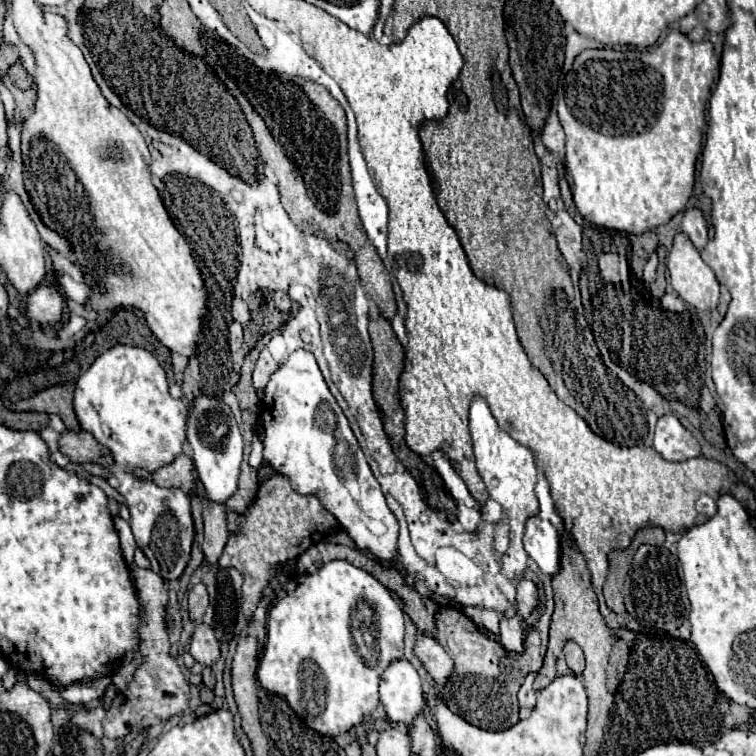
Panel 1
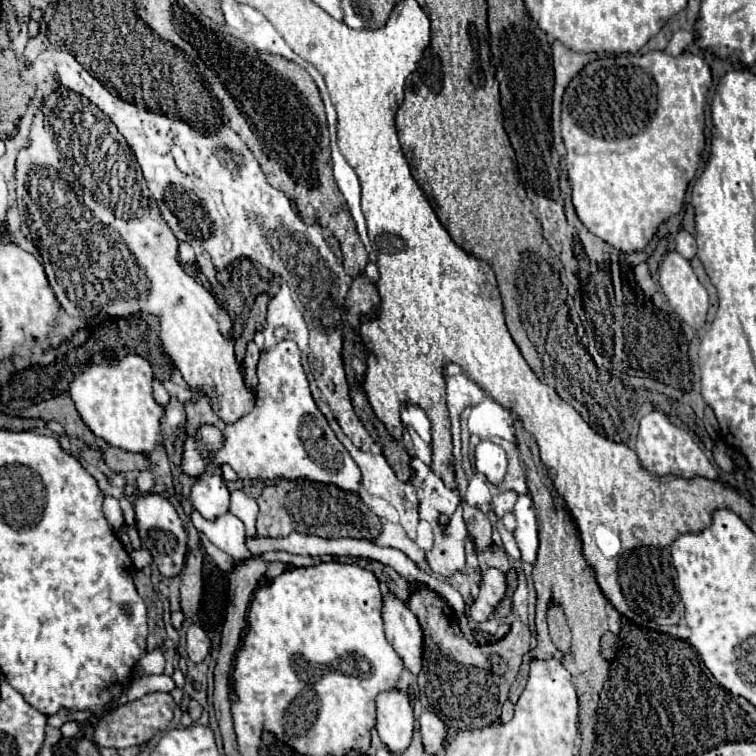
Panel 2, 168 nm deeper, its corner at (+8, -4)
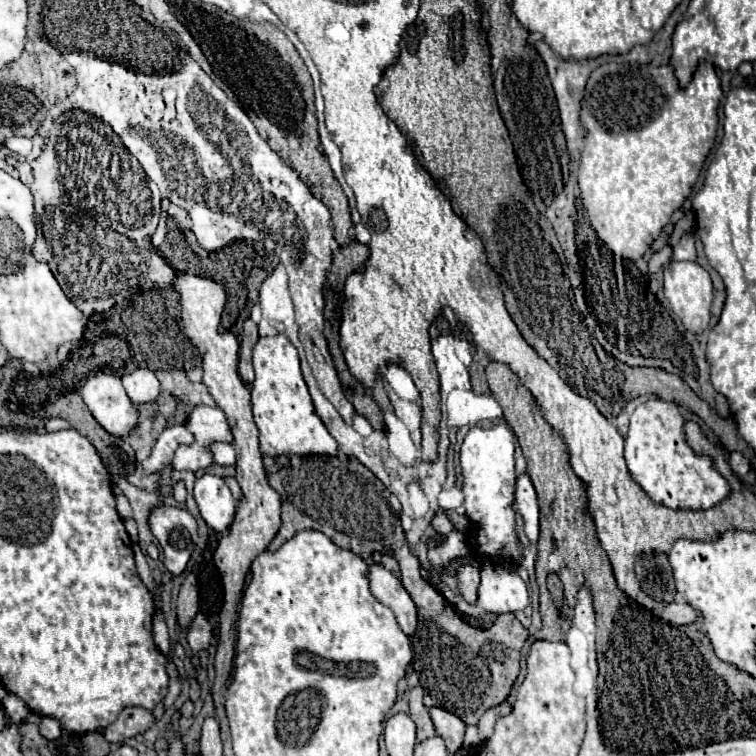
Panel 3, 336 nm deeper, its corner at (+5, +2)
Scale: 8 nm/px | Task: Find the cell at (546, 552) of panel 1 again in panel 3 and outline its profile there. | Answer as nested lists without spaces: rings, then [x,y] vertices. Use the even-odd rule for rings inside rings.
[[[526,473],[518,475],[516,479],[516,509],[524,517],[524,527],[526,535],[530,537],[532,545],[538,541],[538,501],[536,501],[536,491]]]

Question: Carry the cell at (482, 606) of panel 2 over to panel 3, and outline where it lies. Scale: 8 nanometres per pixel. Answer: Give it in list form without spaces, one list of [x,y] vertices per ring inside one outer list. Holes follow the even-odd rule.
[[[460,565],[458,573],[456,573],[456,579],[458,579],[460,595],[464,595],[464,599],[468,603],[474,603],[476,601],[478,583],[480,583],[480,571],[478,571],[478,567],[474,567],[474,565]]]

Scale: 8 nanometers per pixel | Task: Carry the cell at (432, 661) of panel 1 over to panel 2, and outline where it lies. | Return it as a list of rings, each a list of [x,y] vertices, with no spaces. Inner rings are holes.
[[[389,593],[383,597],[383,619],[389,643],[403,659],[405,669],[417,675],[423,667],[423,629],[419,627],[417,617],[405,603]]]

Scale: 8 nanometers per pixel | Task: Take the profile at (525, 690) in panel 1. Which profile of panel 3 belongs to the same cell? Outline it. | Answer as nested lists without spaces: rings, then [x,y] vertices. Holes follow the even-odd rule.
[[[502,703],[502,705],[498,705],[498,707],[492,707],[492,709],[488,709],[488,711],[480,717],[478,729],[480,729],[480,737],[482,737],[484,743],[492,737],[492,733],[494,733],[494,723],[496,723],[496,719],[498,719],[500,715],[504,715],[504,709],[502,709],[502,707],[506,707],[506,705],[508,705],[508,703]]]

